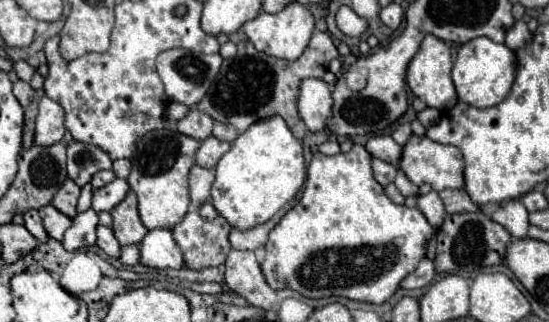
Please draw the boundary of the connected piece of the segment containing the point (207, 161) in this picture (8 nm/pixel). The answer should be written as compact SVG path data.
M209 136L209 138L205 138L205 140L201 142L201 146L199 146L199 150L197 150L197 156L195 156L195 162L197 162L199 166L203 166L203 168L213 170L213 168L217 166L219 158L221 158L229 148L231 148L231 144L221 142L221 140L217 140L215 136Z

